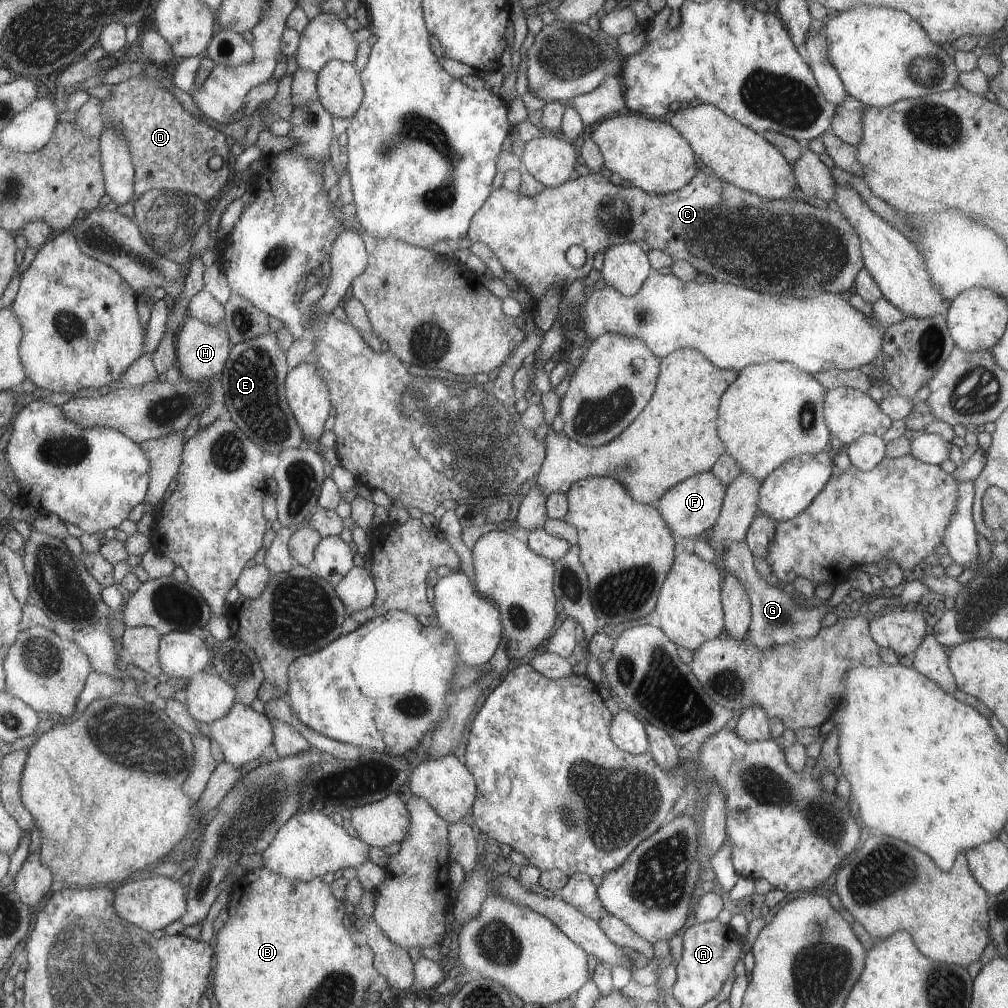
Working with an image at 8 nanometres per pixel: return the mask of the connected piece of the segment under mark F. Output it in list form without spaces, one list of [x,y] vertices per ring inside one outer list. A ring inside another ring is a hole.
[[[711,472],[695,474],[667,490],[659,498],[657,510],[666,519],[667,526],[670,526],[671,532],[676,534],[677,539],[690,544],[697,534],[701,534],[701,532],[707,530],[710,526],[712,527],[717,522],[725,489],[726,486],[715,478]]]

